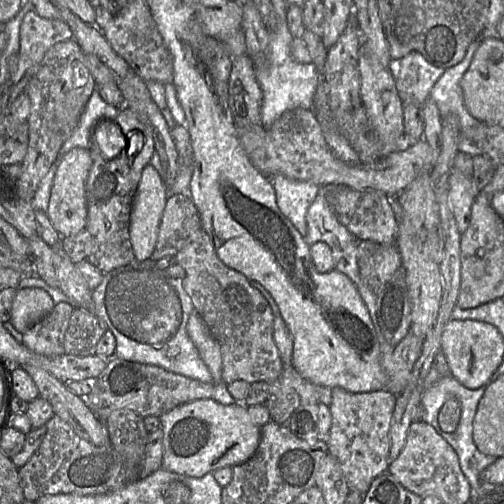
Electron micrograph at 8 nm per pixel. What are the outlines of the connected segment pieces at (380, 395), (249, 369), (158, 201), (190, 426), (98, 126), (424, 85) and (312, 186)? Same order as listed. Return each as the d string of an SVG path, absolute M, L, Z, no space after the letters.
M334 387L331 393L332 424L326 438L329 453L340 464L349 490L365 495L372 481L386 473L390 464L390 426L396 395L387 390L352 393L341 387Z
M201 230L197 239L182 248L175 256L175 264L185 270L182 285L192 300L193 306L211 334L218 341L222 356L222 382L230 384L243 380L249 384L271 382L283 371L283 363L273 337L275 315L262 293L251 285L242 273L226 266L218 257L211 237Z
M147 165L133 199L130 217L130 239L137 261L150 259L157 242L159 225L169 197L160 172Z
M213 398L200 399L159 417L163 430L162 468L189 477L200 478L219 468L244 463L254 455L261 439L261 427L251 421L242 402L223 405Z
M101 119L93 125L90 134L91 147L101 154L105 159L112 160L127 148L125 135L116 123L111 119Z
M411 52L391 61L389 70L402 104L422 106L445 69L432 65L420 53Z
M277 174L270 177L276 191L276 203L303 237L307 235L306 214L320 187L313 182L290 179Z

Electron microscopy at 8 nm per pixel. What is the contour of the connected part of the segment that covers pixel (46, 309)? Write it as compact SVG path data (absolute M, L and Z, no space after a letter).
M42 288L19 289L12 301L10 322L23 334L47 316L54 305L50 294Z

